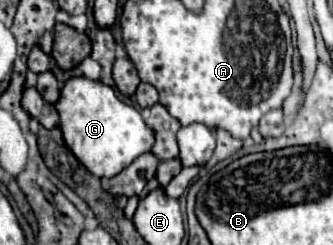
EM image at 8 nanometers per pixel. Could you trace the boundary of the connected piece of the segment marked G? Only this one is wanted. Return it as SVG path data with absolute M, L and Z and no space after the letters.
M84 76L70 78L60 92L56 110L60 114L60 128L68 148L98 178L120 174L140 154L150 152L154 146L154 130L146 126L142 114L134 106L124 104L114 88L102 82Z

